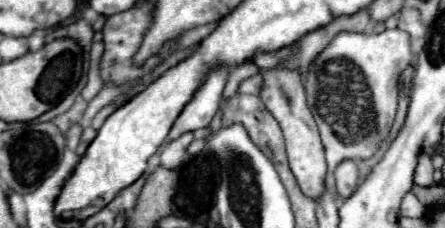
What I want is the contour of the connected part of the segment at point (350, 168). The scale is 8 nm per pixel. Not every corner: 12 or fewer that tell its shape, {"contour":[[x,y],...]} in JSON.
{"contour":[[354,160],[338,164],[334,178],[342,198],[358,188],[358,166]]}

